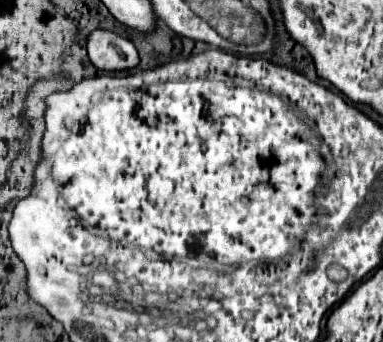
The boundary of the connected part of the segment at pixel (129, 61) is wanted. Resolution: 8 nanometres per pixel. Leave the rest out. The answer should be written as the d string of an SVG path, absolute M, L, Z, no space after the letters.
M109 30L91 32L87 50L93 66L103 72L131 70L139 64L139 54L135 46L127 38L121 38Z

